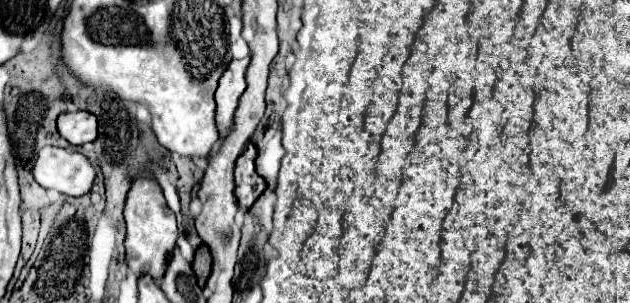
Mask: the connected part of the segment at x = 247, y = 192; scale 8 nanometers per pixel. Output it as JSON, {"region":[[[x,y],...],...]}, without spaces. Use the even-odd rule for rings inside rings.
{"region":[[[248,142],[248,148],[236,160],[236,172],[234,172],[234,176],[236,176],[236,198],[244,210],[248,210],[254,204],[254,200],[266,188],[264,180],[256,174],[254,160],[256,160],[256,146],[252,142]]]}

